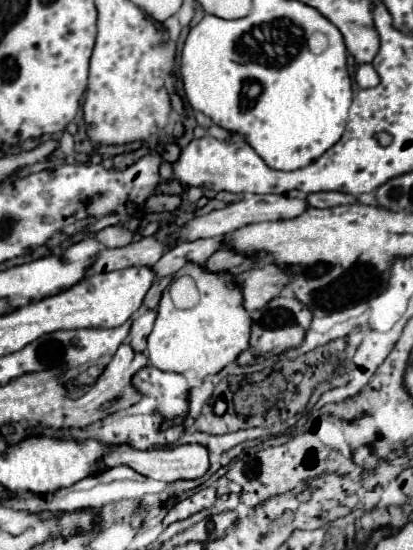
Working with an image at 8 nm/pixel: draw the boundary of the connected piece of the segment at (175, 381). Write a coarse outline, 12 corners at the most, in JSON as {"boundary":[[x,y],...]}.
{"boundary":[[153,365],[131,383],[141,395],[155,397],[161,429],[181,425],[189,413],[191,387],[183,375]]}

